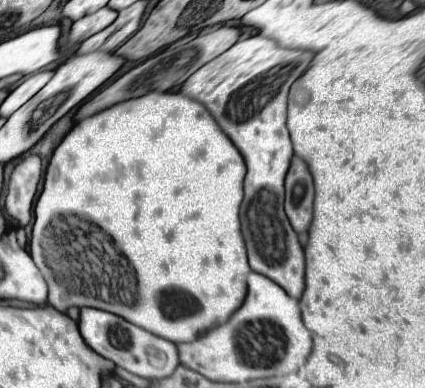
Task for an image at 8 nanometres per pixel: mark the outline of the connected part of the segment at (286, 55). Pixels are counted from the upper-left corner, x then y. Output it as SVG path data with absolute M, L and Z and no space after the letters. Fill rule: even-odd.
M257 34L235 42L221 56L213 58L203 68L193 72L179 88L181 94L207 106L221 130L241 152L247 166L247 174L243 182L245 196L239 218L249 266L253 272L259 272L277 282L291 298L301 296L305 266L303 248L281 208L283 178L293 156L287 130L287 92L289 86L301 76L301 72L309 68L311 58L313 52L279 48L273 40ZM237 94L239 100L235 114L231 102Z

